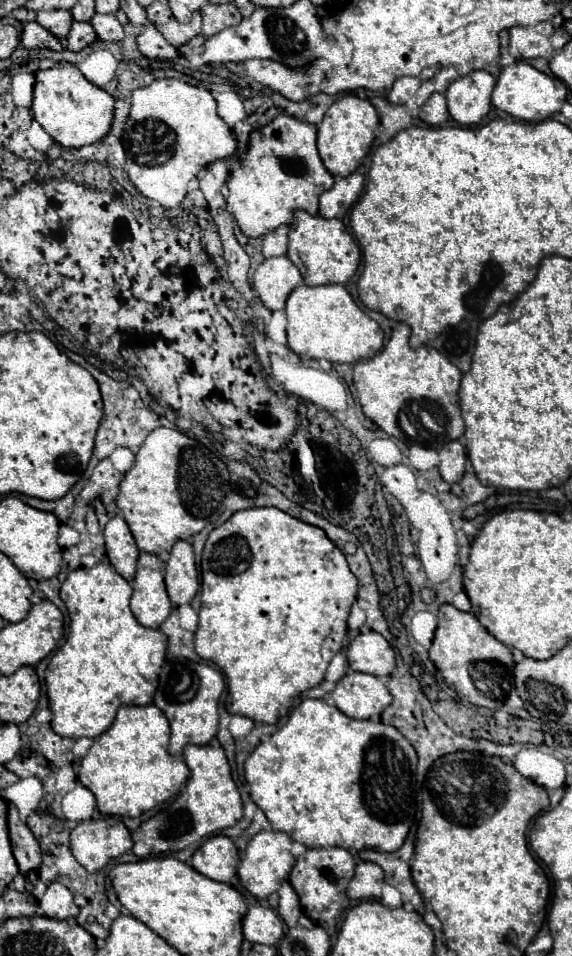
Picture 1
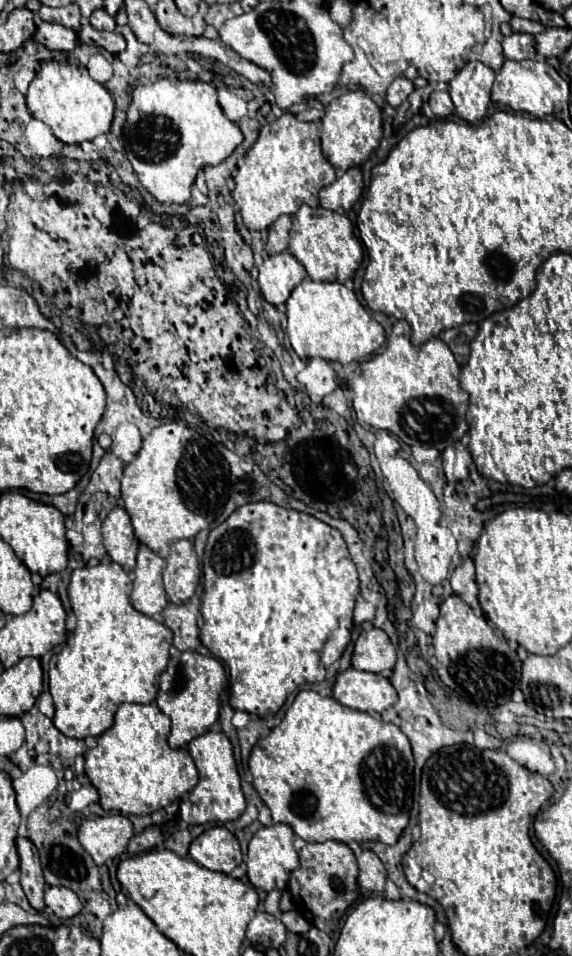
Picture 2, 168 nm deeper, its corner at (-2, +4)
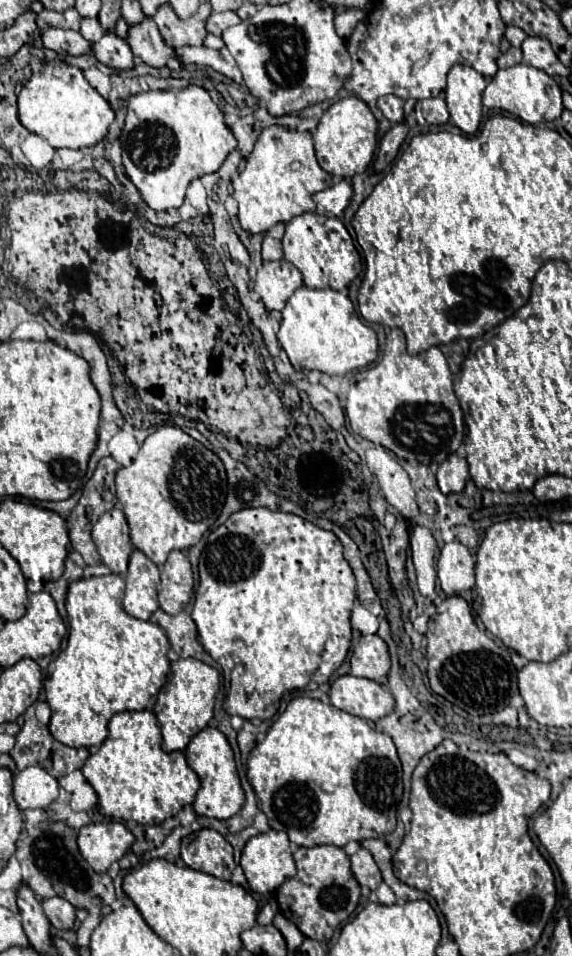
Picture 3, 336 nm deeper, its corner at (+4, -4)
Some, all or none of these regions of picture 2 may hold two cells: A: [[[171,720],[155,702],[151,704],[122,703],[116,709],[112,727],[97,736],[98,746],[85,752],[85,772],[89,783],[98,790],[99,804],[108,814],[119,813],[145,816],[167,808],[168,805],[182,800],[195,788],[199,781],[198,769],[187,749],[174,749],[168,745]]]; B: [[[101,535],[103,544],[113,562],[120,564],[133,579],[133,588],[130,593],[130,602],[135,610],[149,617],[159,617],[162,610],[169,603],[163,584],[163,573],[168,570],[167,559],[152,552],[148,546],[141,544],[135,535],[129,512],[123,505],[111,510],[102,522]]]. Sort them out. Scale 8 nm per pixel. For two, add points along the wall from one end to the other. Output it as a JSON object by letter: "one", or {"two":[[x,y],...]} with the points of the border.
{"A":"one","B":{"two":[[141,544],[136,552],[132,575]]}}

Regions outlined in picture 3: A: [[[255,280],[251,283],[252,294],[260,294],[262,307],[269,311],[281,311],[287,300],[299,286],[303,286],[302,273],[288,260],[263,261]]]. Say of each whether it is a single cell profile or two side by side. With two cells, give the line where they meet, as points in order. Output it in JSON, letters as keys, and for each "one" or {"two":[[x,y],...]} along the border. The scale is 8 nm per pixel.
{"A":"one"}

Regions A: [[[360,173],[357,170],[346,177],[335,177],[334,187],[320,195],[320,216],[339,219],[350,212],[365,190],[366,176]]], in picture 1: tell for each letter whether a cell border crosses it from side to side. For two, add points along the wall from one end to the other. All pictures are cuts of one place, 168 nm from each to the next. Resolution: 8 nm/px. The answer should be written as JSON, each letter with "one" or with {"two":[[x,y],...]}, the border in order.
{"A":"one"}

